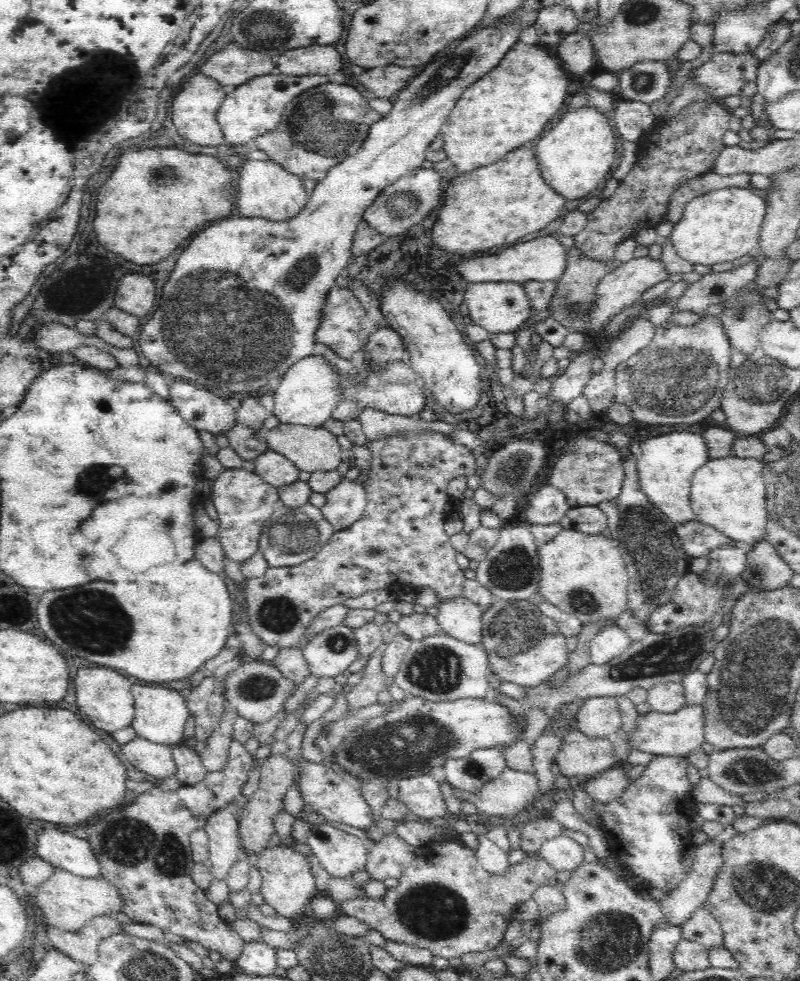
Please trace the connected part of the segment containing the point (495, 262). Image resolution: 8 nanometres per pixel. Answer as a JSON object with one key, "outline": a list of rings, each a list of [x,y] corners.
{"outline":[[[557,234],[536,237],[530,241],[516,243],[511,246],[472,256],[468,260],[462,260],[456,268],[460,276],[468,282],[526,282],[529,280],[557,281],[565,272],[567,266],[566,249],[562,246]]]}

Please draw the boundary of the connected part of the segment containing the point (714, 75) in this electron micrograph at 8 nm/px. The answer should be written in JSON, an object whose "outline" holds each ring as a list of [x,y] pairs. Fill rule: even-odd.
{"outline":[[[714,53],[709,62],[696,69],[697,84],[705,86],[707,93],[718,101],[725,96],[746,96],[750,98],[757,93],[757,70],[761,62],[753,53],[734,55],[731,53]]]}

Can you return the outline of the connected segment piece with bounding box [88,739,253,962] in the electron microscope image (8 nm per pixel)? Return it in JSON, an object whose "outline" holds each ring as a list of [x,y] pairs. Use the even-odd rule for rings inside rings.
{"outline":[[[233,739],[229,746],[229,758],[227,765],[222,770],[207,772],[202,782],[196,783],[192,786],[183,785],[176,790],[162,790],[160,787],[154,787],[139,794],[130,806],[124,806],[124,808],[116,808],[116,810],[112,810],[110,814],[102,816],[102,818],[100,818],[94,826],[90,826],[90,828],[88,828],[88,842],[90,842],[89,845],[92,846],[92,850],[100,863],[101,876],[108,880],[108,882],[111,882],[119,890],[122,901],[121,912],[124,912],[126,916],[129,916],[134,923],[153,924],[154,926],[158,926],[158,928],[162,928],[165,932],[167,931],[171,934],[182,937],[183,939],[200,943],[205,949],[208,949],[208,951],[218,953],[221,956],[221,959],[230,960],[232,962],[235,962],[238,958],[240,958],[240,954],[242,954],[243,946],[245,944],[244,940],[241,940],[240,936],[236,934],[236,931],[232,929],[232,927],[228,927],[228,924],[220,919],[218,905],[210,901],[210,899],[208,899],[205,895],[205,890],[200,888],[200,886],[193,881],[191,872],[195,862],[188,840],[191,832],[194,832],[194,830],[199,828],[205,828],[206,821],[213,812],[216,812],[218,809],[232,808],[232,800],[234,800],[240,792],[242,792],[242,787],[246,784],[246,782],[248,782],[248,774],[250,774],[250,768],[252,768],[252,757],[253,756],[250,755],[250,752],[246,750],[242,743]],[[112,830],[114,830],[116,838],[106,840],[106,836],[108,836]]]}

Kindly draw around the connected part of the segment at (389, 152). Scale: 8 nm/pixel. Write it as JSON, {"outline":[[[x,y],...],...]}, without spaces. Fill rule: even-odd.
{"outline":[[[502,22],[499,26],[488,26],[483,30],[474,31],[472,34],[470,32],[470,34],[463,37],[453,52],[444,52],[437,56],[419,75],[411,78],[409,83],[400,90],[397,94],[398,98],[396,98],[392,109],[386,117],[377,120],[378,122],[374,122],[369,128],[369,133],[363,145],[352,156],[345,158],[339,165],[333,166],[328,170],[327,175],[322,180],[317,181],[317,185],[310,195],[306,206],[296,216],[284,219],[283,221],[272,221],[272,219],[260,217],[226,218],[226,220],[218,220],[212,226],[208,226],[206,230],[198,232],[192,238],[192,242],[188,244],[188,248],[180,254],[180,258],[176,262],[176,268],[172,270],[172,274],[170,274],[170,278],[168,278],[168,282],[166,282],[166,286],[162,290],[162,298],[160,298],[158,310],[140,328],[141,334],[139,334],[138,346],[140,346],[140,352],[150,361],[152,370],[163,373],[164,375],[169,374],[172,377],[180,376],[184,381],[195,383],[199,387],[208,388],[208,390],[224,388],[226,392],[224,390],[218,390],[218,395],[227,399],[230,396],[226,396],[226,394],[238,394],[239,392],[246,392],[248,395],[259,395],[260,388],[267,385],[271,378],[274,377],[280,380],[281,376],[289,369],[289,366],[312,355],[314,344],[317,343],[315,332],[318,330],[321,314],[323,313],[321,312],[321,308],[325,303],[328,291],[336,285],[336,278],[340,274],[340,271],[348,265],[348,262],[352,258],[353,238],[358,225],[363,221],[363,214],[366,212],[366,209],[372,206],[376,197],[388,185],[396,182],[401,176],[407,175],[412,170],[416,170],[422,166],[422,162],[426,158],[428,146],[434,142],[438,134],[441,134],[442,126],[447,122],[448,115],[454,110],[454,104],[458,102],[458,98],[462,96],[462,93],[472,82],[480,80],[482,76],[488,74],[488,71],[496,69],[496,66],[499,66],[500,62],[504,60],[504,56],[508,54],[508,50],[518,42],[522,30],[524,29],[521,26],[512,22],[507,24],[503,24]]]}

